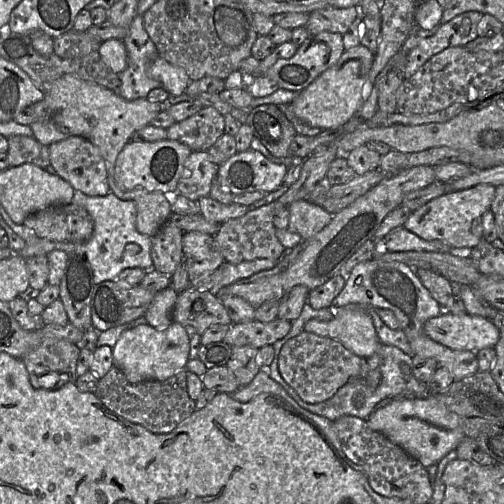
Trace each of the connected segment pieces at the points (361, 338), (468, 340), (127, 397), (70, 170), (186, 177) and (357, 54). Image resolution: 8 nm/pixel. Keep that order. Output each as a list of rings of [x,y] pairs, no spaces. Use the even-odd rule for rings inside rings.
[[[364,306],[336,308],[336,315],[332,320],[311,319],[304,325],[304,330],[334,339],[353,354],[369,358],[378,349],[380,340],[372,318],[367,312],[368,308]]]
[[[443,311],[440,315],[427,320],[423,329],[432,340],[450,349],[475,353],[483,348],[494,348],[499,339],[499,330],[491,320],[467,312],[464,314],[453,314]]]
[[[112,366],[99,379],[94,393],[115,414],[143,426],[152,433],[169,433],[196,411],[195,401],[190,398],[187,390],[187,373],[184,369],[165,380],[132,383],[119,368]]]
[[[71,136],[48,146],[50,165],[74,190],[90,196],[110,193],[105,161],[92,142]]]
[[[192,151],[185,162],[177,193],[195,202],[209,196],[217,169],[207,151]]]
[[[361,43],[343,52],[339,60],[322,72],[290,103],[303,122],[323,129],[338,129],[355,116],[363,105],[363,87],[368,79],[374,54]]]

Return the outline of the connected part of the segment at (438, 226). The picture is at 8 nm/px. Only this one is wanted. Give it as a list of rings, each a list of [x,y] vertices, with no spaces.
[[[484,183],[443,194],[412,211],[403,227],[424,240],[441,240],[457,252],[468,252],[482,239],[483,215],[490,209],[495,191],[495,186]]]

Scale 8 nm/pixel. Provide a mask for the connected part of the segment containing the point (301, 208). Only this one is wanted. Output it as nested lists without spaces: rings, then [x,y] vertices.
[[[306,200],[294,201],[288,205],[289,223],[287,229],[298,233],[303,241],[311,239],[322,231],[332,215],[321,206]]]

